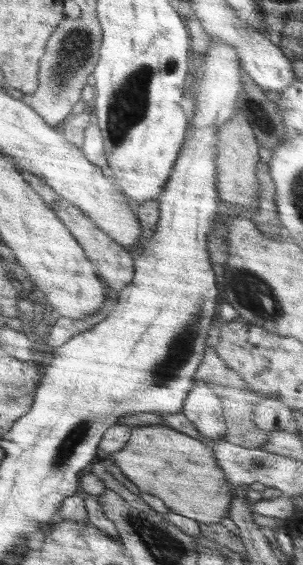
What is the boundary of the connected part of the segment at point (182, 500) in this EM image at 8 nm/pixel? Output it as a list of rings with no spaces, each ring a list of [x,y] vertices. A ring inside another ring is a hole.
[[[164,424],[137,426],[130,431],[127,445],[110,454],[109,459],[141,492],[155,495],[182,517],[199,523],[219,523],[228,517],[232,500],[230,485],[215,461],[215,450],[197,438]]]

